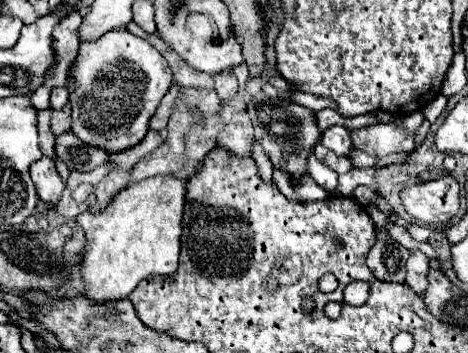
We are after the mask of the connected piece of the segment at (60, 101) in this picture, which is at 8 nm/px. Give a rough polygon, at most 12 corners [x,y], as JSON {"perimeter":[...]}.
{"perimeter":[[54,87],[50,95],[52,109],[68,103],[68,89]]}

